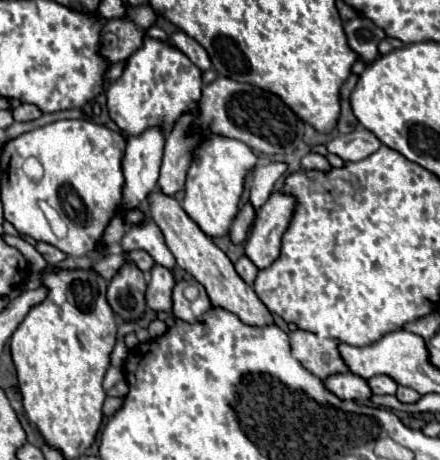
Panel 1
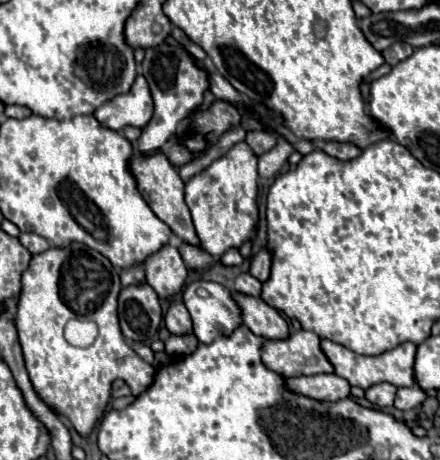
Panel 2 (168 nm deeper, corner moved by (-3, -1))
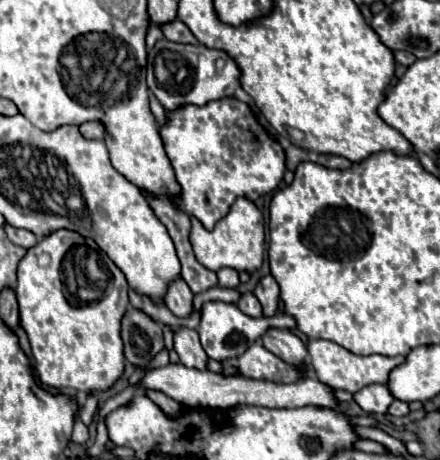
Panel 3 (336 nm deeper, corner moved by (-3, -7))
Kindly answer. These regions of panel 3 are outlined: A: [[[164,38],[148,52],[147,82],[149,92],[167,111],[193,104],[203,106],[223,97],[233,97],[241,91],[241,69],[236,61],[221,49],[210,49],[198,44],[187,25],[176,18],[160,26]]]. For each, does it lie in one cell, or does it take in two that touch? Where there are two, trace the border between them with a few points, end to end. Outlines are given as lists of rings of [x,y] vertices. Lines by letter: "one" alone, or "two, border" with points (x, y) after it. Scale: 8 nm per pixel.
A: two, border (164, 38), (176, 42), (197, 44)

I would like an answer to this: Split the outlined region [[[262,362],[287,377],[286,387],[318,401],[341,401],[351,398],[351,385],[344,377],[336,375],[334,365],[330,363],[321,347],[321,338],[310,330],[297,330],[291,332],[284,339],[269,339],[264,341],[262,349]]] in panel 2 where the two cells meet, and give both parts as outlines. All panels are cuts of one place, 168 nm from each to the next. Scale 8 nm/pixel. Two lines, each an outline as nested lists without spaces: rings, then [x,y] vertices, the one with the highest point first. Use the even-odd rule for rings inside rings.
[[[310,330],[290,331],[284,339],[265,340],[261,356],[268,369],[287,378],[335,373],[322,351],[320,336]]]
[[[316,374],[287,378],[286,387],[318,401],[341,401],[351,398],[351,385],[340,375]]]

